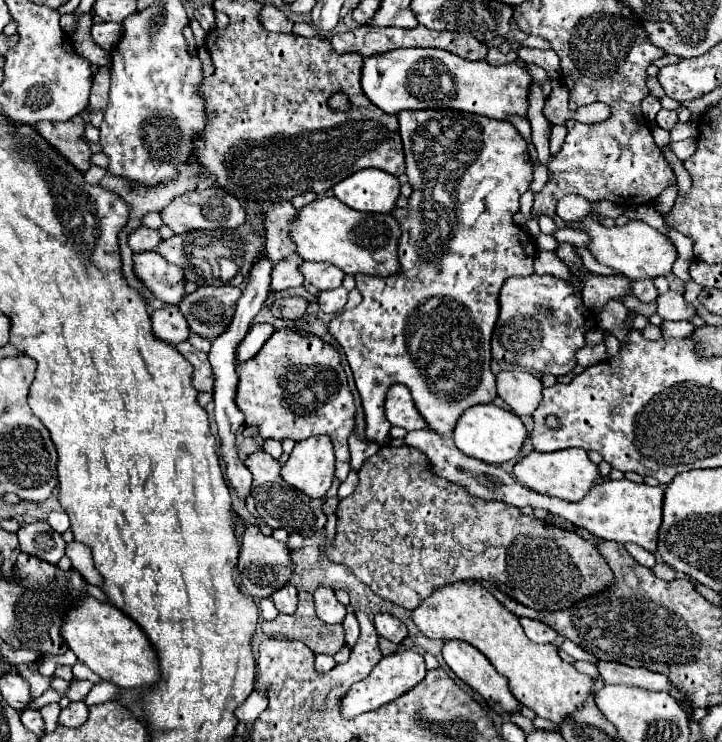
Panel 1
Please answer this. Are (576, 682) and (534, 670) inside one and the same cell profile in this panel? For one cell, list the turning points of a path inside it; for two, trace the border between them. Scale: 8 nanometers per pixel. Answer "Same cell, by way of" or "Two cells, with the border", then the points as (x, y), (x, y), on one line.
Same cell, by way of (555, 676)

